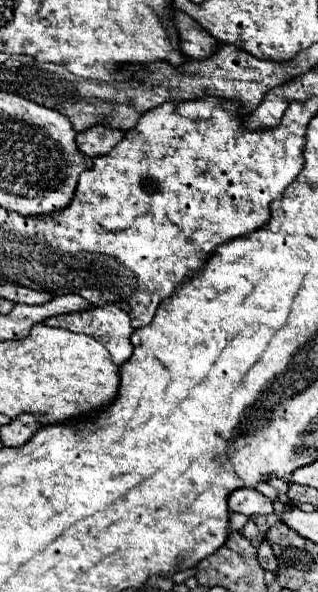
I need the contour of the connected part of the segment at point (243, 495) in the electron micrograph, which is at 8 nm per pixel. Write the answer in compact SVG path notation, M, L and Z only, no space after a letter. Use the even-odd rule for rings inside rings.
M239 488L229 496L229 510L255 518L261 514L271 514L273 502L267 496L259 494L255 488Z

